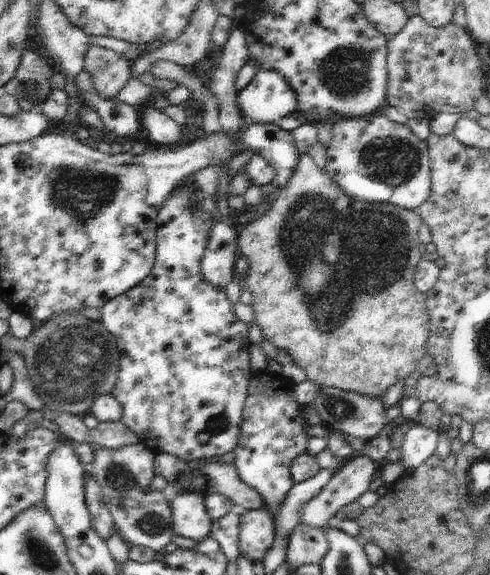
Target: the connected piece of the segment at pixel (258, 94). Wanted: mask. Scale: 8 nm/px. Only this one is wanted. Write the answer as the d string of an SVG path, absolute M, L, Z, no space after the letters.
M260 70L254 74L248 86L236 94L236 106L242 116L250 118L250 122L278 122L284 116L296 112L296 94L288 86L286 78L276 70Z

